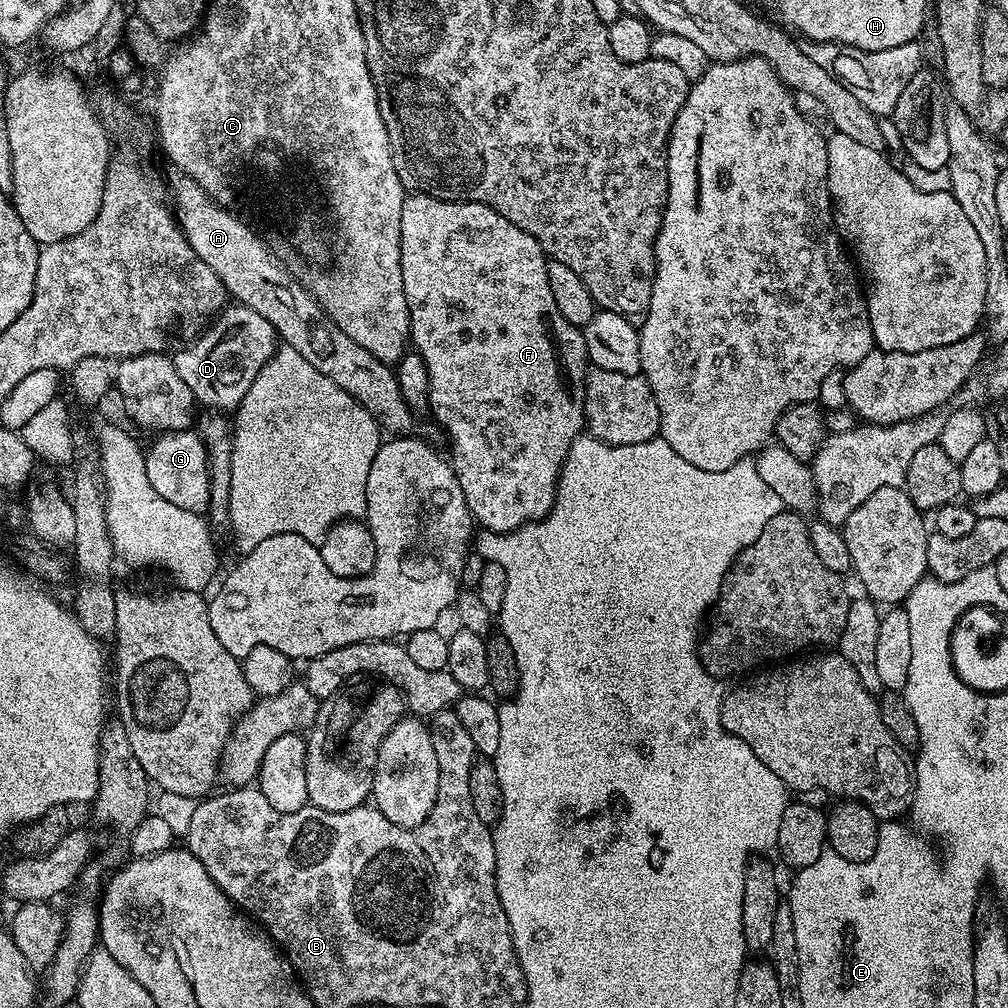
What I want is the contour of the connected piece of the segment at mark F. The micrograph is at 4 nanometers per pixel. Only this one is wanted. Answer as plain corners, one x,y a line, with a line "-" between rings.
423,194
405,195
402,202
402,234
400,235
402,250
402,286
406,294
406,306
410,314
411,347
420,355
426,364
428,375
428,407
430,416
440,423
444,436
448,439
448,448
452,451
450,463
458,486
462,486
462,495
466,498
466,506
470,510
473,521
486,532
512,532
533,520
541,520
552,509
556,497
556,483
560,477
562,466
568,457
570,446
577,436
585,431
584,423
584,379
590,371
590,361
584,333
573,326
569,320
562,318
562,310
558,310
558,302
554,302
554,294
550,291
548,278
548,262
542,246
526,230
514,226
502,214
498,214
490,206
479,204
473,200
436,200
433,196

